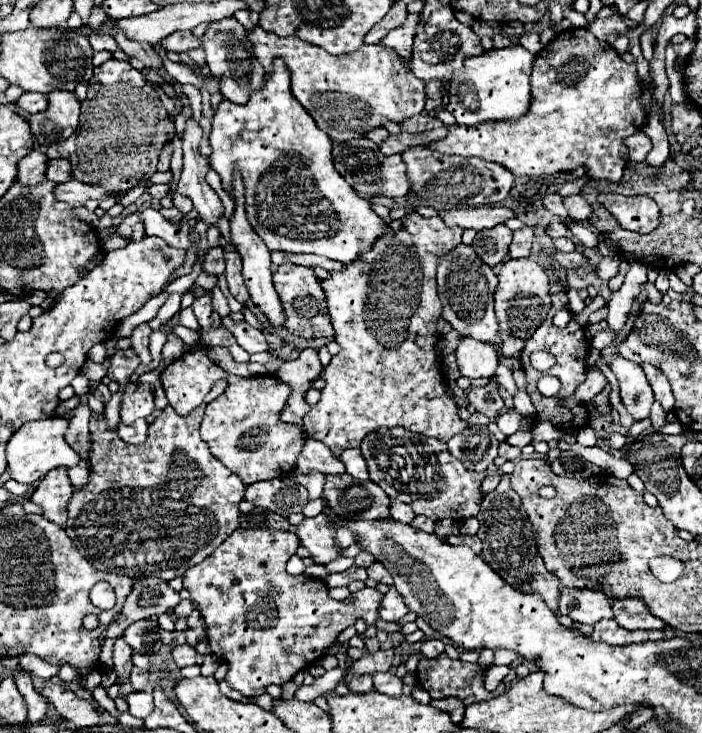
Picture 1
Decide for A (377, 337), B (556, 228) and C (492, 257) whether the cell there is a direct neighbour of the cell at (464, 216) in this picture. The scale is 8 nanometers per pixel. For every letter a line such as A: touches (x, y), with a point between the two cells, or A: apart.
A: touches (450, 225)
B: apart
C: touches (490, 227)

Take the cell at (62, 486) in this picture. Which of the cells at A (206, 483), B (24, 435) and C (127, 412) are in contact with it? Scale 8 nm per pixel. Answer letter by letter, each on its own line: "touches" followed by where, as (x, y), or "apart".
A: touches (66, 508)
B: touches (51, 471)
C: apart

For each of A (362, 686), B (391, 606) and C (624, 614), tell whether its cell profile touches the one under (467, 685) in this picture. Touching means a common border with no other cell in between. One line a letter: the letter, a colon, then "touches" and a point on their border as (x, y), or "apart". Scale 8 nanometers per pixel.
A: apart
B: apart
C: apart

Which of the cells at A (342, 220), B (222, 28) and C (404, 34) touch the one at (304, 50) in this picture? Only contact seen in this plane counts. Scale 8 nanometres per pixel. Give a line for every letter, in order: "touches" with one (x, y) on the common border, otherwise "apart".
A: touches (296, 98)
B: touches (254, 53)
C: touches (395, 51)

